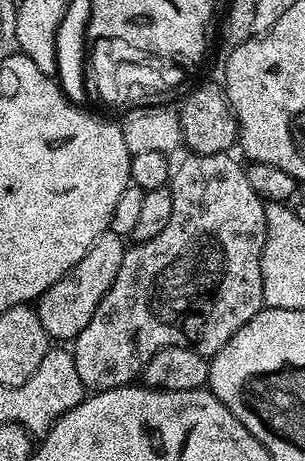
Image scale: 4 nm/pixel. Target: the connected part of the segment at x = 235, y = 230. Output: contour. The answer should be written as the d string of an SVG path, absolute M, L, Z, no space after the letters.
M221 152L220 154L208 154L207 156L187 155L187 160L182 165L173 169L168 185L172 194L172 218L168 218L168 226L156 234L156 238L144 240L127 247L124 254L124 262L120 262L120 270L116 273L116 282L104 294L100 306L96 306L96 314L92 314L92 322L80 330L80 334L72 341L72 351L76 370L80 374L80 382L91 392L107 392L113 388L125 388L133 385L141 377L146 363L160 351L168 346L184 346L196 350L204 357L212 358L244 326L256 313L262 311L264 305L264 278L262 277L262 255L264 254L264 242L266 241L266 204L252 190L248 183L245 167L233 160L233 155Z

